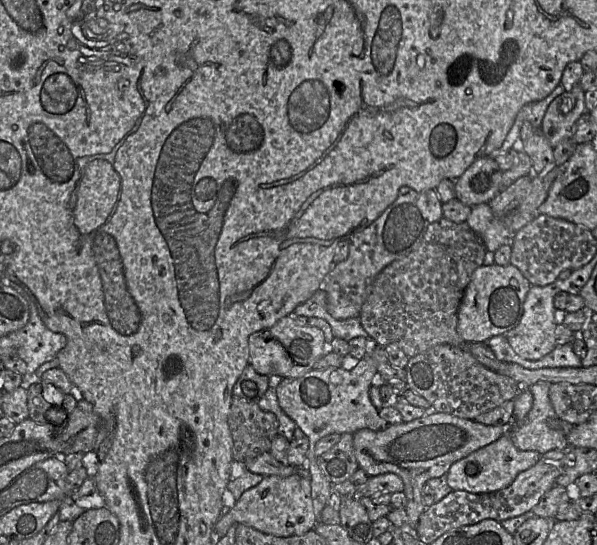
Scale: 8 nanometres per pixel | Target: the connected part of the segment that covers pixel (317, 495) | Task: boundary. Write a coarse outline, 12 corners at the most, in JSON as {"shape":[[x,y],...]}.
{"shape":[[314,448],[305,462],[317,523],[332,494],[332,483],[322,472]]}

